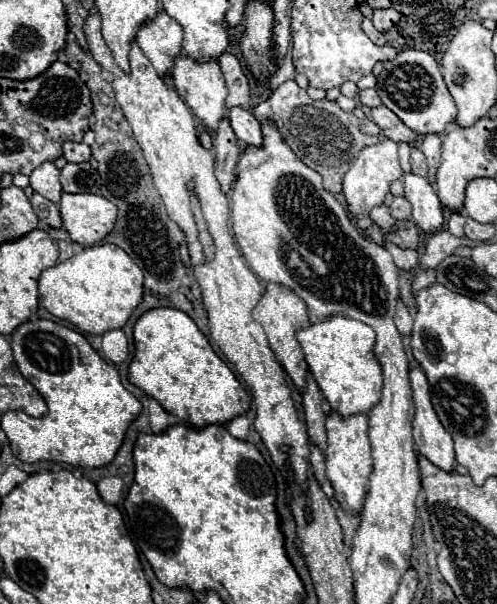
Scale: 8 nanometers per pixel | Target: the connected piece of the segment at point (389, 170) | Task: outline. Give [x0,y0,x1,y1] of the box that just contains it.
[343,139,403,217]

